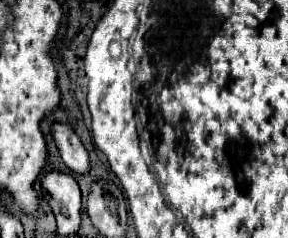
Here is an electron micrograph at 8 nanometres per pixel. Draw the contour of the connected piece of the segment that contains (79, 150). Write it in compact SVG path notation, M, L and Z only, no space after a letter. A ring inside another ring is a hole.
M51 123L49 127L51 137L59 149L61 161L73 171L73 173L87 173L89 171L89 155L83 147L83 143L79 141L77 133L73 131L71 125L67 123Z

